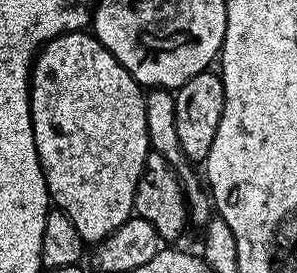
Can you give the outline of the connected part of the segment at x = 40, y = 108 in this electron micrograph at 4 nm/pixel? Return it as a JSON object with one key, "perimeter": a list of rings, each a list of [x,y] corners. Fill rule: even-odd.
{"perimeter":[[[85,30],[67,31],[64,35],[57,35],[54,39],[42,44],[37,52],[30,72],[30,120],[34,130],[36,149],[40,157],[42,172],[46,178],[46,188],[50,191],[50,198],[57,210],[64,212],[72,222],[75,223],[76,232],[79,233],[86,245],[97,245],[112,234],[124,221],[128,221],[134,215],[134,198],[136,197],[136,185],[140,181],[140,173],[144,169],[144,161],[151,155],[150,142],[148,141],[148,129],[144,109],[146,108],[146,97],[143,88],[130,76],[128,69],[108,53],[108,49],[94,38],[93,34]]]}

